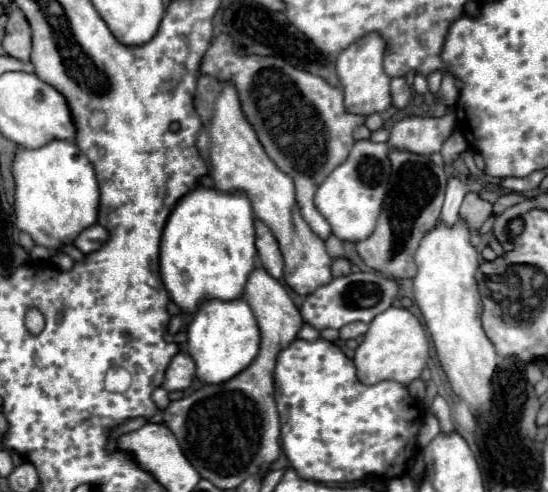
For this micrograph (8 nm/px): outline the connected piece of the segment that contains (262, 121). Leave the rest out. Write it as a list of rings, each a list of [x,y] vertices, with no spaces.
[[[220,34],[212,40],[200,66],[200,74],[220,82],[232,82],[238,90],[242,112],[256,130],[260,144],[274,164],[286,172],[296,184],[296,202],[302,218],[322,240],[330,236],[330,226],[314,206],[314,192],[324,178],[346,160],[356,126],[364,124],[364,116],[350,114],[344,108],[344,92],[330,86],[310,72],[298,70],[276,56],[238,56],[232,36]]]

